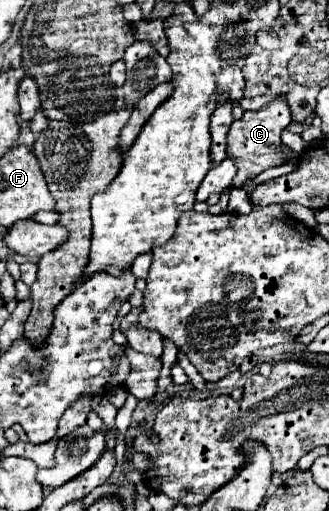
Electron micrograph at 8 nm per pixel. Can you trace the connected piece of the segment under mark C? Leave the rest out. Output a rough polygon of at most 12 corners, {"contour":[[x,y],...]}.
{"contour":[[286,99],[244,111],[228,133],[234,187],[284,163]]}

